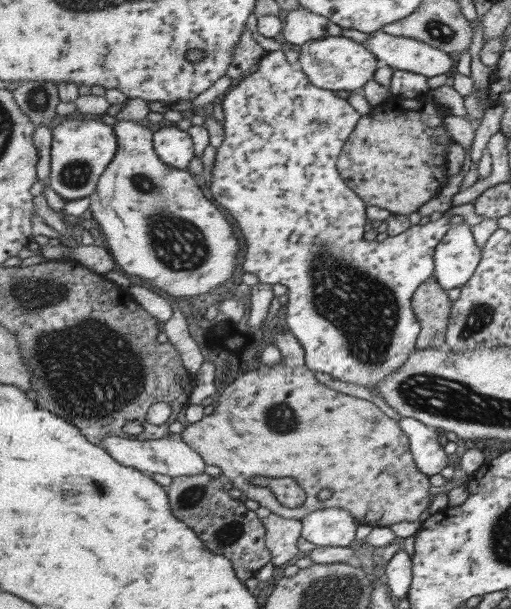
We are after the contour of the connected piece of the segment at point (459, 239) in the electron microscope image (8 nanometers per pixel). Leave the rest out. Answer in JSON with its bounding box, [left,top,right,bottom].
[436,224,482,288]

